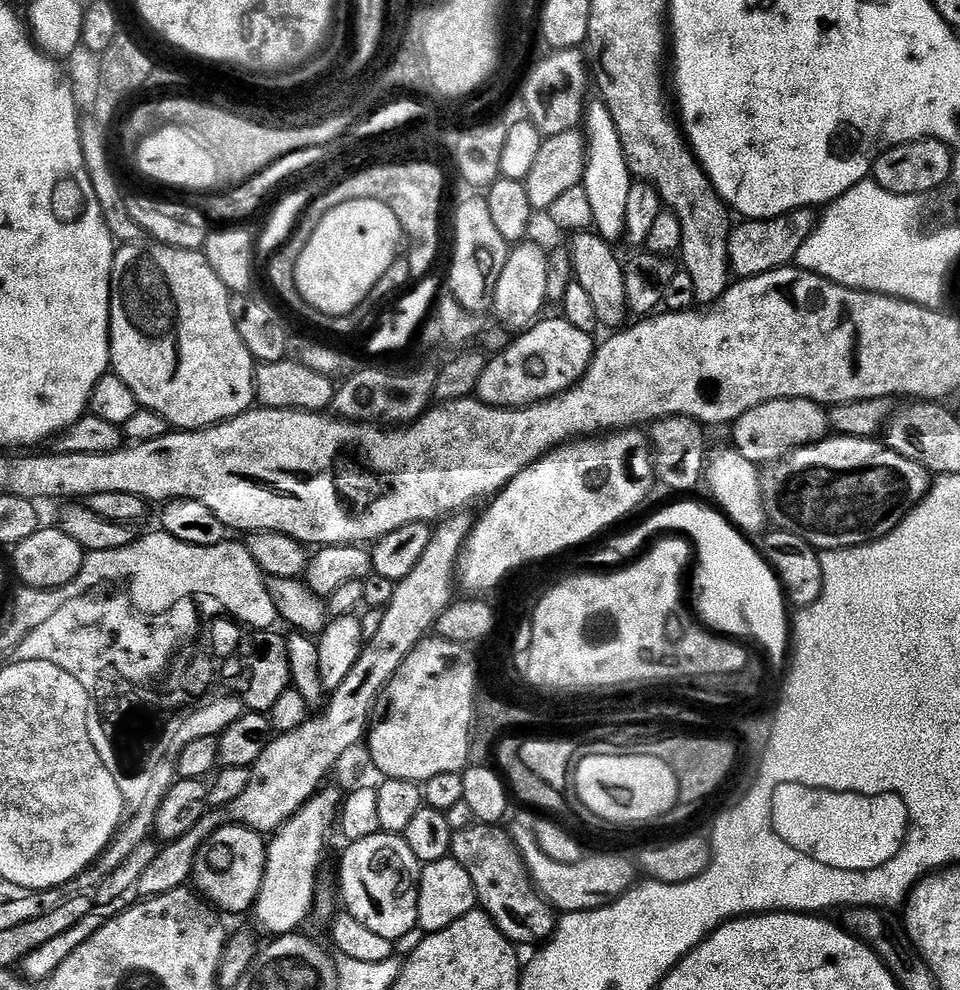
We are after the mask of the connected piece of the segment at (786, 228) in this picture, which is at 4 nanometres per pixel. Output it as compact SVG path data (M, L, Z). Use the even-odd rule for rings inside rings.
M799 208L769 220L744 220L728 233L728 270L736 280L754 278L761 272L787 268L795 261L802 242L816 228L818 216L811 208Z

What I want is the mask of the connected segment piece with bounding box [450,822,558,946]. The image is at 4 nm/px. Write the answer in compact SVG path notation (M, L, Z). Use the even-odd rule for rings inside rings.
M477 822L468 828L455 829L452 834L451 859L466 866L466 874L470 874L474 881L479 907L496 923L498 930L502 930L505 938L517 946L539 945L555 933L557 917L548 902L533 888L509 841L495 831L497 829L493 825Z

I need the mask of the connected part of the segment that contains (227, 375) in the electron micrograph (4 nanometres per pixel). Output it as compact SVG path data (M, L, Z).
M137 242L125 244L119 249L112 263L112 297L110 298L110 326L108 327L108 345L110 346L110 368L130 390L134 392L134 398L140 403L141 409L153 412L176 430L199 430L211 428L213 424L222 424L225 420L233 420L249 411L257 403L256 399L256 370L250 350L246 350L246 342L238 330L234 330L234 318L230 314L230 302L232 296L228 288L214 274L210 262L200 250L182 250L171 248L165 244L155 242Z

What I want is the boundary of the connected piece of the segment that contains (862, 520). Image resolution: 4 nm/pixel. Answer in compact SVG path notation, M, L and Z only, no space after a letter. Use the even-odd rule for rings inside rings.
M829 435L823 440L817 440L806 444L802 448L790 450L785 456L780 456L776 460L770 460L760 468L760 493L762 494L762 506L764 507L764 519L773 529L789 532L802 542L806 542L812 548L817 550L835 550L837 548L857 548L860 544L870 544L874 540L881 540L883 536L888 536L894 531L900 523L904 521L905 516L924 499L925 493L930 487L929 473L924 471L922 466L902 458L902 454L894 454L887 444L876 438L861 438L859 436L838 436Z

